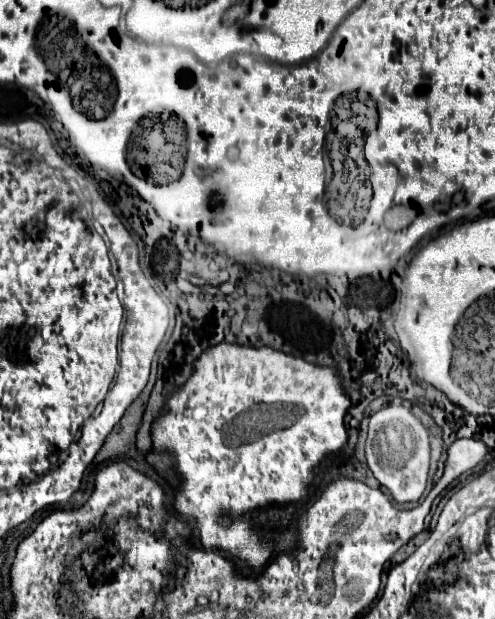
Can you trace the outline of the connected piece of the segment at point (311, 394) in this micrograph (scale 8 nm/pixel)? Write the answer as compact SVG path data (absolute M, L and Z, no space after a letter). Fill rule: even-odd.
M218 344L202 352L192 378L166 400L166 414L158 416L152 424L154 448L160 452L172 450L170 458L182 476L174 506L180 514L198 518L200 544L204 548L226 550L248 562L254 570L262 568L274 544L250 528L248 514L272 502L288 504L306 496L314 466L318 466L326 454L338 452L348 440L344 428L348 406L350 398L344 394L342 380L332 368L314 366L302 358L276 352L274 348ZM224 514L232 514L232 526L220 524Z

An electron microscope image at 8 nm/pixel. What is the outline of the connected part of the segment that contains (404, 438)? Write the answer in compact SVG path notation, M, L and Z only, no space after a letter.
M404 406L382 408L370 418L368 440L366 440L366 462L376 480L390 490L392 498L398 504L416 502L426 488L428 466L430 466L428 430Z

